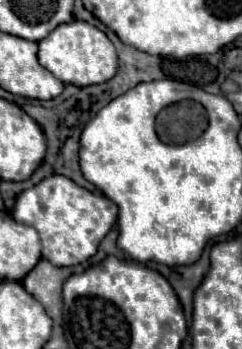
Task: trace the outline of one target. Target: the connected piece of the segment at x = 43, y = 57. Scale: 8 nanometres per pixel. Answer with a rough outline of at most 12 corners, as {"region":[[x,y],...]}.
{"region":[[63,23],[39,41],[39,63],[87,87],[115,75],[117,53],[101,29]]}

